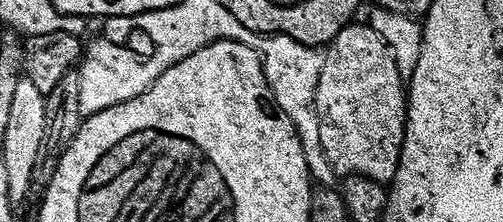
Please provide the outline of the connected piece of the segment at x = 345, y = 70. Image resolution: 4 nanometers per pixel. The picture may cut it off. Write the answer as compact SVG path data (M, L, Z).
M353 22L342 29L327 48L322 77L318 81L316 108L322 125L322 149L326 149L326 157L337 176L361 175L375 183L391 184L398 173L408 128L408 92L391 49L369 25Z

